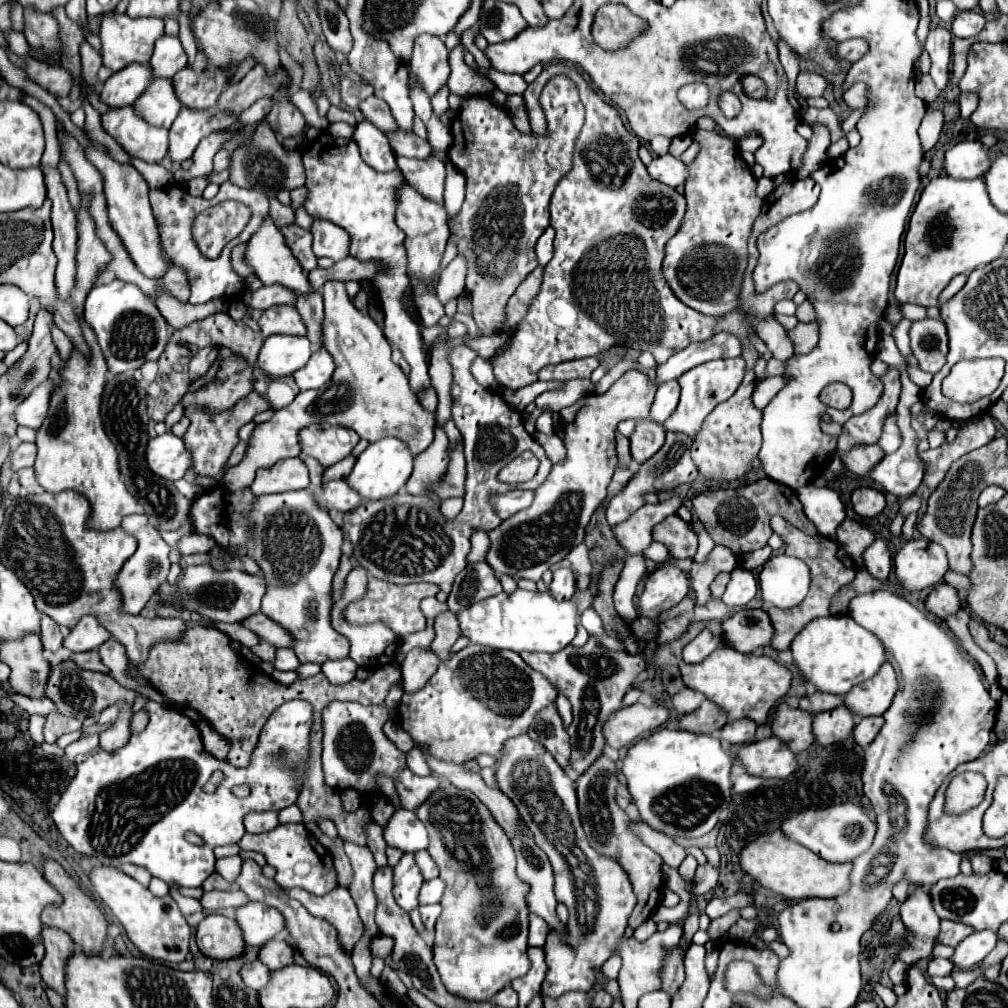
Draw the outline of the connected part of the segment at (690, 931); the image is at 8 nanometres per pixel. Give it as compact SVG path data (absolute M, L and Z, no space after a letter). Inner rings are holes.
M695 906L691 908L691 916L687 916L685 918L685 922L683 922L683 936L687 936L689 940L693 938L693 934L697 932L697 928L699 928L699 916L697 916L697 910L695 910ZM695 914L695 916L693 916Z

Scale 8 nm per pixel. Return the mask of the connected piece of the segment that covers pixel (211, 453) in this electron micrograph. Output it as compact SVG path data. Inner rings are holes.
M253 392L247 398L239 400L231 410L221 412L215 418L207 418L207 414L203 414L203 410L195 410L193 406L189 406L185 410L185 414L191 420L191 426L189 426L187 434L183 436L183 440L187 442L187 450L191 450L191 460L193 460L191 470L197 476L211 476L215 480L221 480L223 478L223 472L225 472L225 464L227 464L233 448L239 442L239 436L237 436L239 428L245 426L247 422L251 422L255 418L255 414L259 414L259 412L263 412L267 408L271 408L271 406L257 392Z

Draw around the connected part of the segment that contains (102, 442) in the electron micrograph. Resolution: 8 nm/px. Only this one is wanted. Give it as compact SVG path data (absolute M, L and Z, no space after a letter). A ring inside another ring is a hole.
M79 316L79 320L81 320L81 328L83 328L83 336L85 336L85 340L87 340L87 344L91 346L91 350L93 350L93 358L91 358L91 362L87 362L79 352L75 352L73 350L73 354L71 354L71 360L67 362L67 366L65 366L65 370L61 370L61 382L59 382L59 386L55 388L55 394L53 394L53 398L51 398L51 408L49 408L49 414L47 414L47 418L45 418L45 422L43 422L43 426L39 428L39 432L37 432L37 448L39 448L39 452L37 452L37 460L35 460L35 474L37 474L37 482L43 486L43 490L45 492L51 492L51 494L57 494L57 492L63 492L63 490L75 490L77 494L81 494L81 496L85 496L87 500L89 500L89 506L91 506L91 516L89 516L89 520L87 520L87 528L95 528L95 530L115 530L115 528L119 528L121 526L121 520L123 520L123 516L129 516L129 514L135 514L135 512L143 512L143 508L139 506L139 502L135 502L135 498L129 494L129 490L123 486L123 480L121 480L121 474L119 474L119 464L117 464L117 450L115 450L115 446L113 446L113 442L107 438L107 434L105 434L105 430L103 430L103 422L101 422L101 416L99 416L99 406L101 406L101 394L103 394L103 386L105 386L105 374L107 374L107 362L105 362L105 358L103 358L103 354L101 354L101 350L99 350L99 346L97 346L97 340L95 340L95 334L93 334L93 330L83 322L83 318Z

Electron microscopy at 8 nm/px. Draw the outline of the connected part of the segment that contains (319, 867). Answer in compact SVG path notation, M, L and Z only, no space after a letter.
M283 824L263 834L245 834L239 842L241 850L261 852L267 864L277 868L275 882L283 888L303 888L315 896L325 896L333 888L337 888L337 872L333 866L333 858L327 848L323 848L303 824Z

